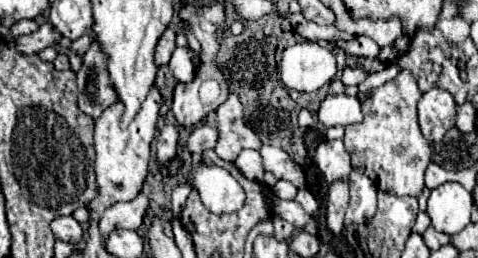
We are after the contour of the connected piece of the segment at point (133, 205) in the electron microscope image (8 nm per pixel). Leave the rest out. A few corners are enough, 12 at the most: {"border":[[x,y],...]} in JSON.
{"border":[[145,194],[113,204],[101,216],[101,232],[139,230],[149,208]]}

